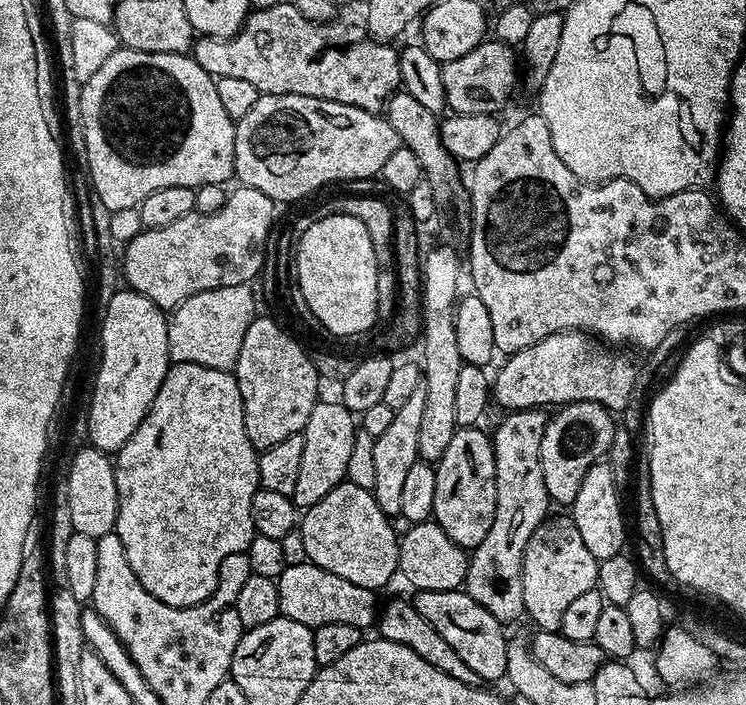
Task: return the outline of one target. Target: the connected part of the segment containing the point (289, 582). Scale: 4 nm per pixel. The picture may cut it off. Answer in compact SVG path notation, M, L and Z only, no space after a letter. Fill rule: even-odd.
M305 562L288 566L276 585L280 615L302 622L310 629L321 628L330 622L346 622L346 626L367 630L371 624L373 627L377 623L377 593L373 589L354 586L354 582L346 582L346 578L338 578L338 574L330 574L330 570L322 570L317 564Z

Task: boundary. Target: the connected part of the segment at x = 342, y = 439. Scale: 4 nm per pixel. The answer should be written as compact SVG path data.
M321 399L314 406L314 410L310 410L310 418L306 418L306 426L302 433L302 458L298 479L294 485L294 494L291 496L298 510L306 510L322 502L322 498L326 498L326 494L330 494L334 486L345 483L348 474L346 466L350 462L350 449L354 447L358 420L347 406L335 399L332 400Z

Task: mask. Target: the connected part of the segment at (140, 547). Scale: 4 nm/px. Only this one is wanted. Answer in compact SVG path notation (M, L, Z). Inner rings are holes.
M172 364L146 418L138 426L138 430L134 430L130 442L126 442L126 446L122 446L122 450L114 456L116 489L118 490L118 514L114 531L118 534L118 538L122 538L122 547L126 550L126 559L130 561L130 570L138 574L138 582L142 582L142 586L146 586L146 590L150 590L154 598L166 602L166 606L189 608L195 604L201 604L206 598L210 598L210 594L214 594L224 559L235 552L245 551L254 535L250 502L257 488L260 487L259 461L258 450L246 434L242 394L238 390L235 375L231 371L214 370L210 366Z

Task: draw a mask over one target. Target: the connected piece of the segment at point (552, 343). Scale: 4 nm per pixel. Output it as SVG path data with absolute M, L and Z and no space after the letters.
M578 328L550 334L534 342L534 346L526 346L522 350L511 353L505 360L508 361L497 370L496 376L494 372L492 400L500 403L508 412L523 412L526 408L544 410L549 407L547 404L559 406L572 404L576 400L593 400L613 414L622 414L633 398L637 361L632 361L624 350L613 350L607 343Z

